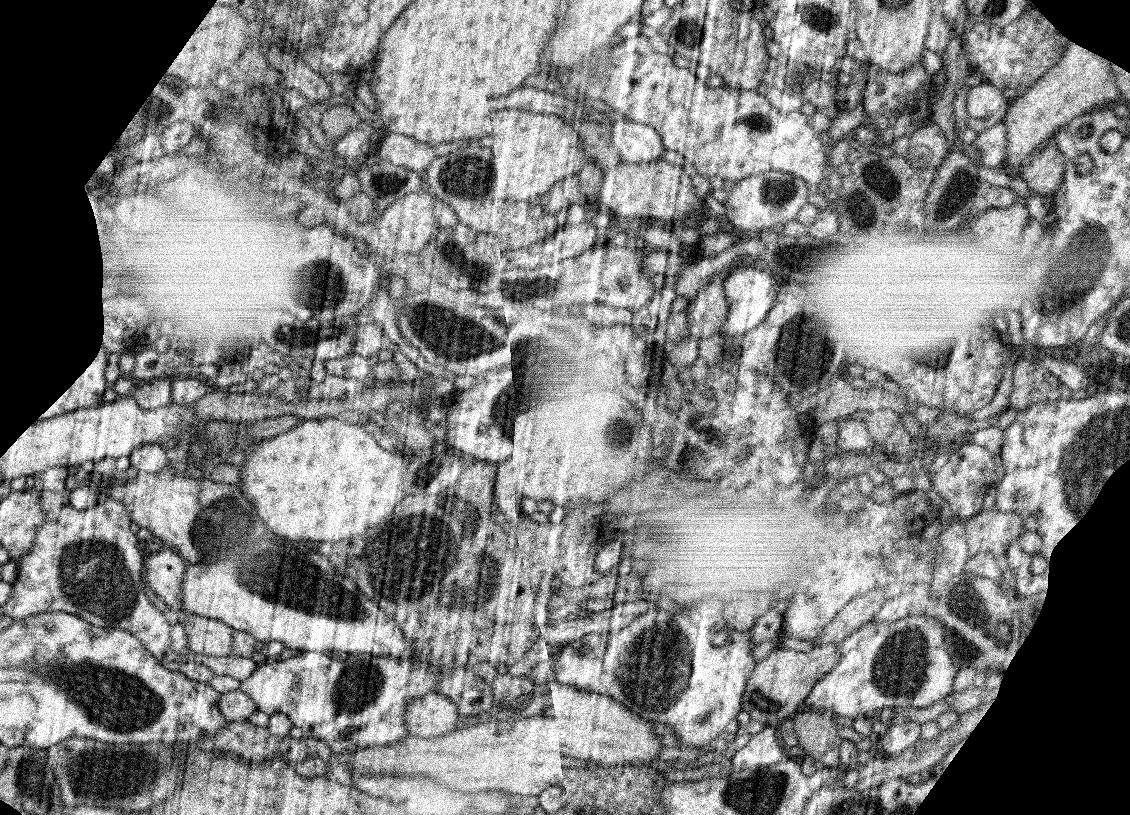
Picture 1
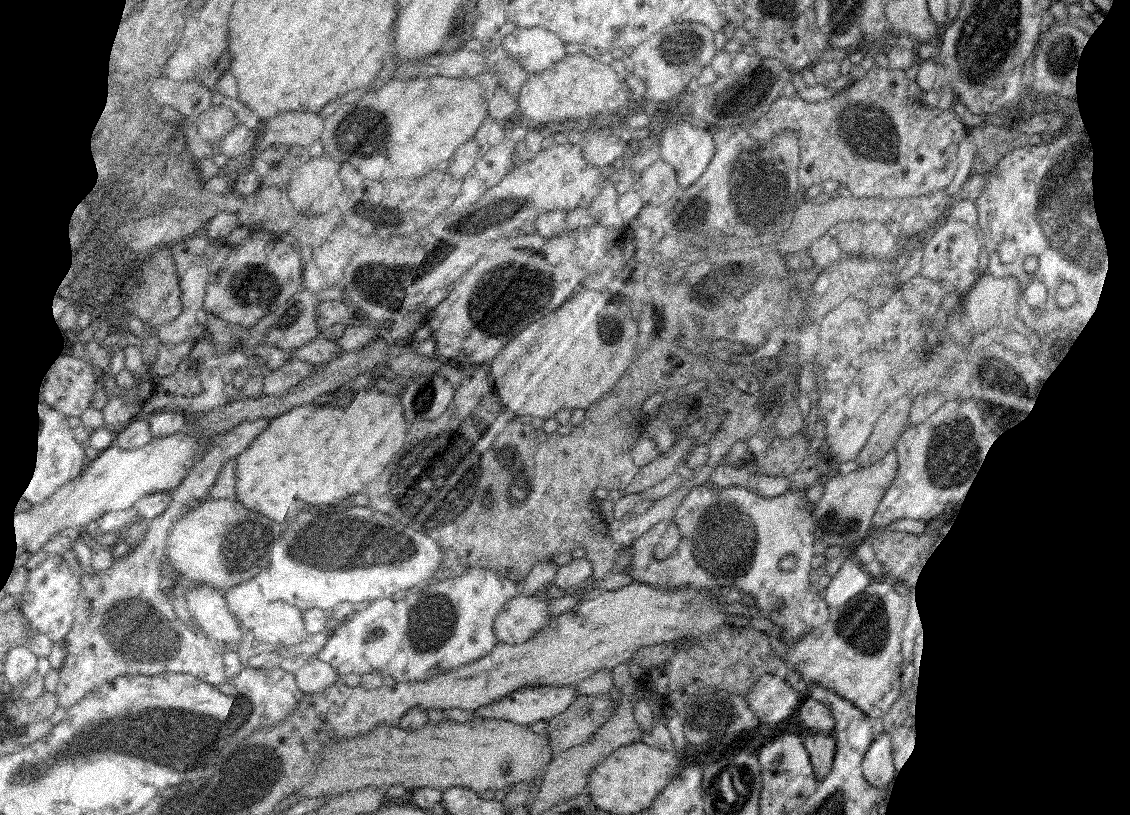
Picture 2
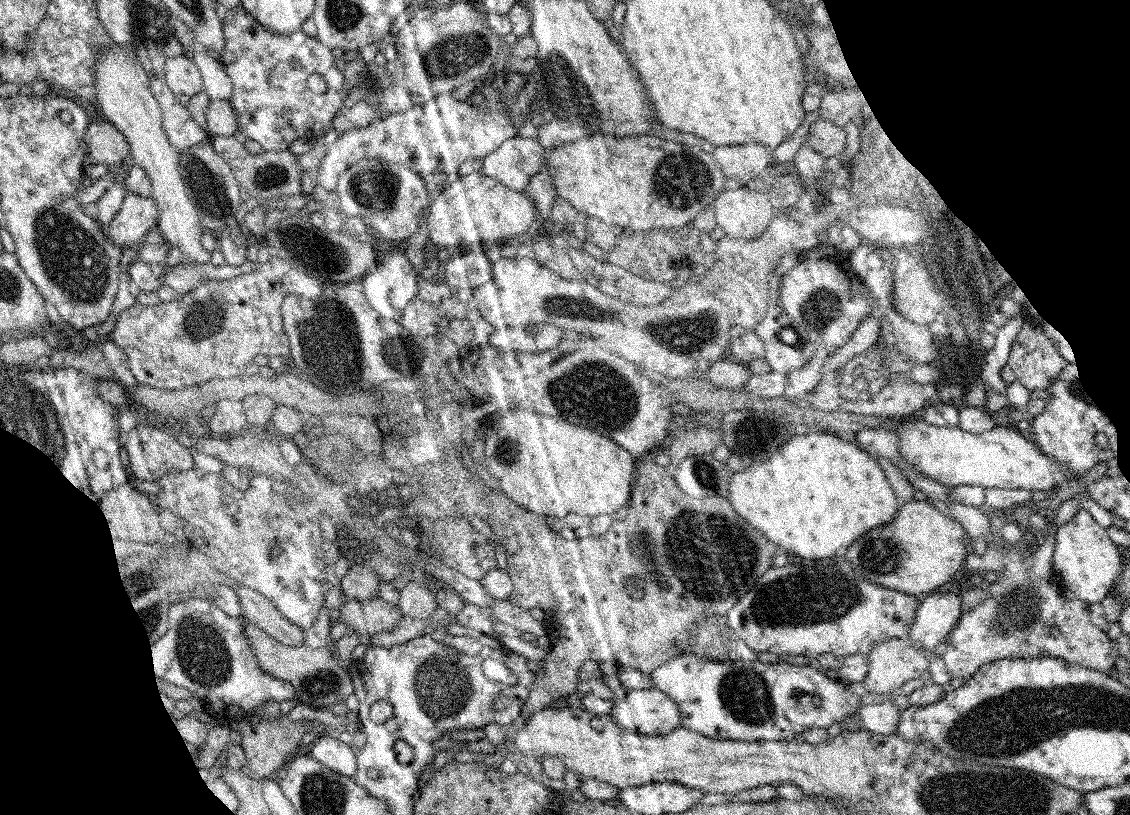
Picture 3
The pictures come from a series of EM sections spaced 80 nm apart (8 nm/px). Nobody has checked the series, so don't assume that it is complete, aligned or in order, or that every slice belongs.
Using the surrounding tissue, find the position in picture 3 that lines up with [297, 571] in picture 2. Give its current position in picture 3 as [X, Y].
[865, 614]

